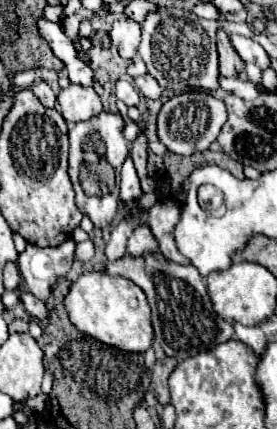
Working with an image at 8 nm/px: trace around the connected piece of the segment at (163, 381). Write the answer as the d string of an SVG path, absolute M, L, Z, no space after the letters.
M166 357L164 361L156 361L154 371L152 371L152 387L156 393L156 399L160 405L170 403L170 391L168 391L168 377L176 367L176 359Z

